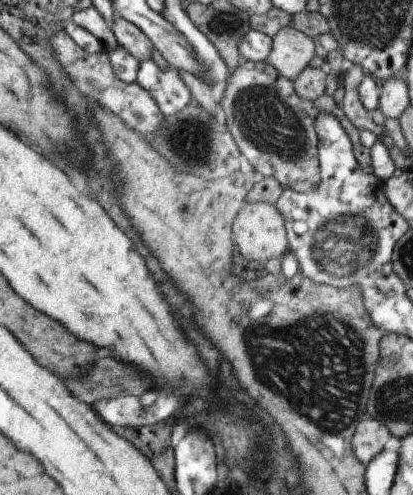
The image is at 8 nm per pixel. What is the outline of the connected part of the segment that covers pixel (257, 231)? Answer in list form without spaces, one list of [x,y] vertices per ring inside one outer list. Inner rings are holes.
[[[246,202],[233,226],[235,242],[249,261],[279,259],[287,250],[282,216],[271,203]]]

